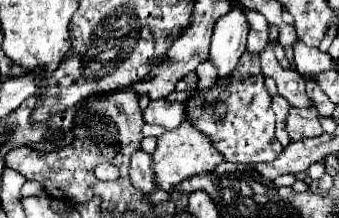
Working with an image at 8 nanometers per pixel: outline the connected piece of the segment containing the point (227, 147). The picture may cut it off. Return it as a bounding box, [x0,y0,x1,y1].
[184,53,282,165]

